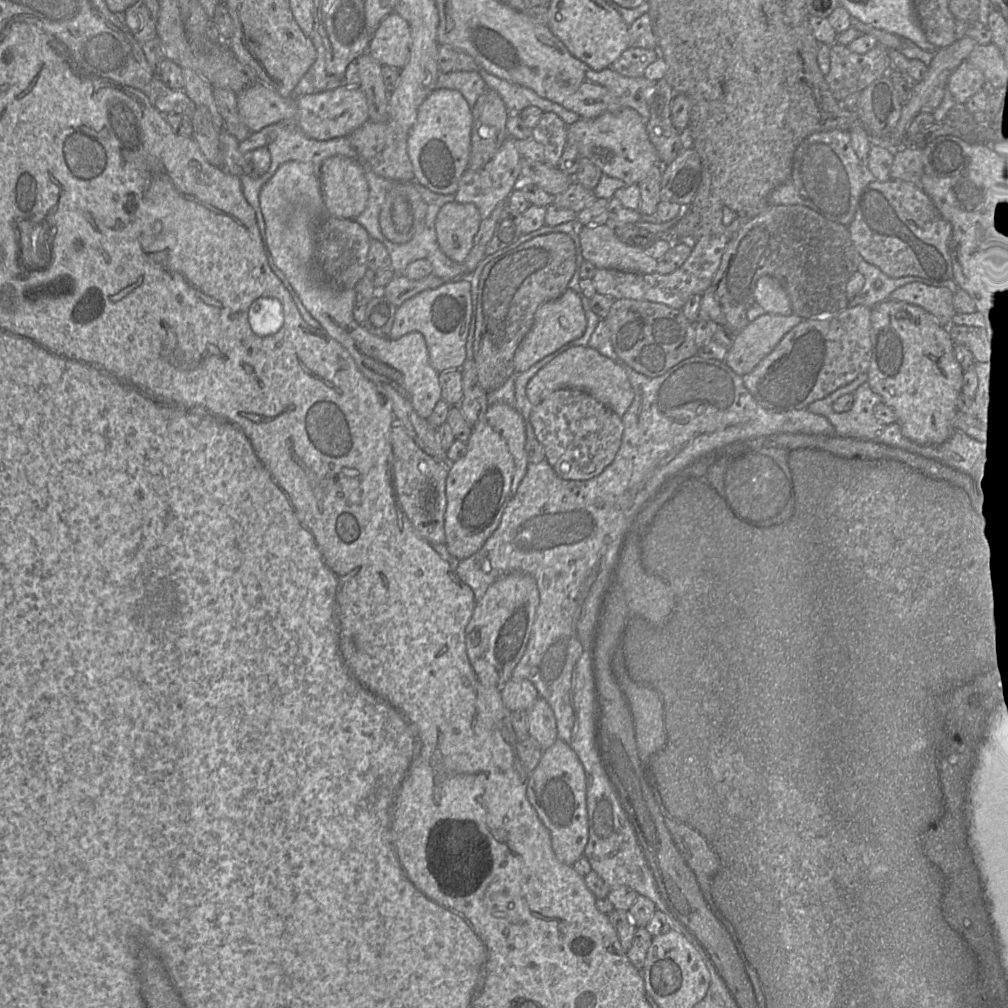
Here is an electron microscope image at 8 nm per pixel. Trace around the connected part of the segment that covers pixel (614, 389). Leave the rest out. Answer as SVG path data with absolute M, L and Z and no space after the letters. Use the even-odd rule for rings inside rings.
M573 346L557 355L531 378L526 387L526 394L531 404L536 406L552 392L565 388L587 392L620 418L634 398L634 391L625 371L589 346Z

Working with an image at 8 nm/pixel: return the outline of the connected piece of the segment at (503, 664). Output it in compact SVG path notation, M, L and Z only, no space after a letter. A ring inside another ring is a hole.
M521 572L498 578L477 600L465 628L465 644L470 664L482 684L502 688L510 680L526 649L538 604L539 591L535 579Z

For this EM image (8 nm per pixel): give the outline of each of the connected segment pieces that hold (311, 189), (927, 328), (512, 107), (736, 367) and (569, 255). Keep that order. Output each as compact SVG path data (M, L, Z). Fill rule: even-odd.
M288 161L282 164L261 188L259 203L264 219L264 228L260 234L272 271L285 287L293 287L305 308L320 323L320 328L349 352L366 378L376 384L390 385L410 402L420 417L427 419L433 412L436 403L441 399L441 386L439 373L430 365L427 344L423 335L418 331L412 331L396 340L391 340L371 334L353 318L353 307L356 302L354 288L343 289L332 286L315 263L315 232L327 213L321 184L318 176L315 175L312 164L300 161Z
M887 299L871 308L871 341L872 358L867 372L869 386L895 412L903 436L927 446L947 441L955 431L954 415L958 410L957 399L962 394L964 375L954 354L949 327L941 326L917 305Z
M480 69L479 71L487 86L497 91L501 96L509 110L509 115L519 114L528 106L536 106L543 110L543 112L554 112L567 126L581 119L577 113L566 109L558 103L539 96L530 88L511 83L485 70Z
M766 313L759 316L736 334L724 362L740 376L750 373L772 352L784 335L802 320L802 317L794 313L791 315Z
M554 232L539 235L514 249L503 248L485 256L471 276L467 276L472 289L472 277L481 273L478 282L473 358L480 385L486 392L499 388L514 371L514 354L524 337L530 331L536 310L542 304L560 297L576 270L576 249L574 241L565 233Z

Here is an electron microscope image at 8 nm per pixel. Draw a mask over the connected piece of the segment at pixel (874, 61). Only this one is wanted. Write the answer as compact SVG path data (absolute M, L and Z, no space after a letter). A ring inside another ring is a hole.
M835 43L830 49L830 71L825 76L833 96L843 101L853 93L860 93L875 80L891 70L888 48L877 44L865 54L856 54Z

